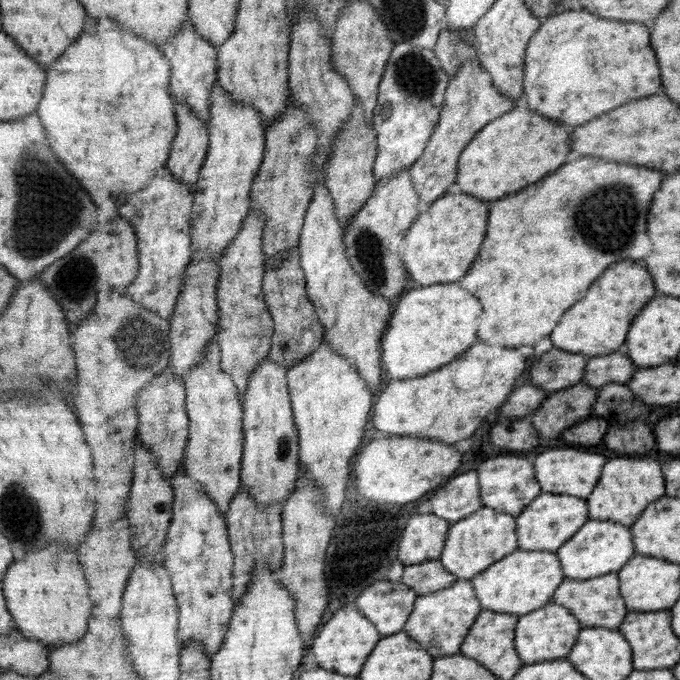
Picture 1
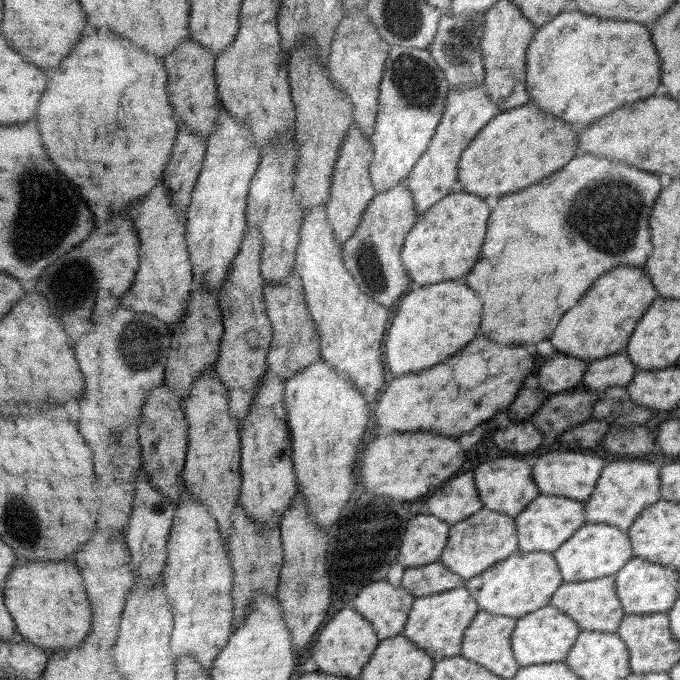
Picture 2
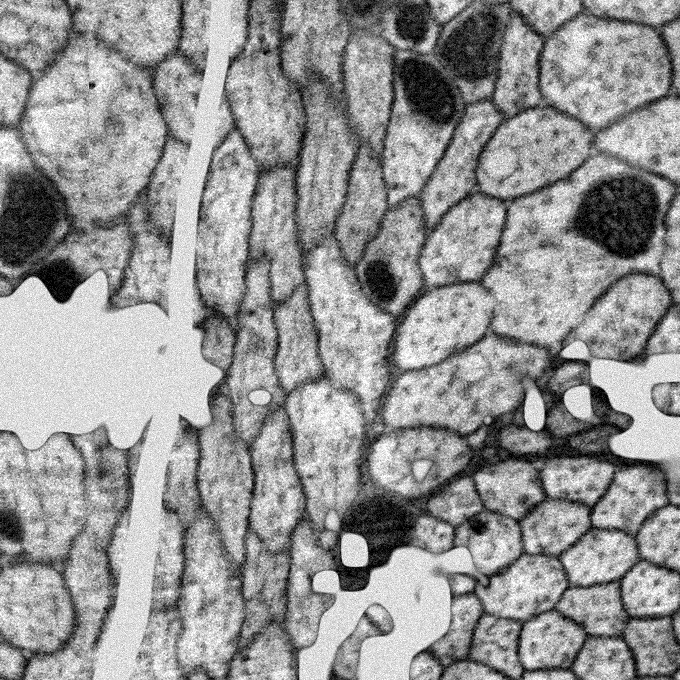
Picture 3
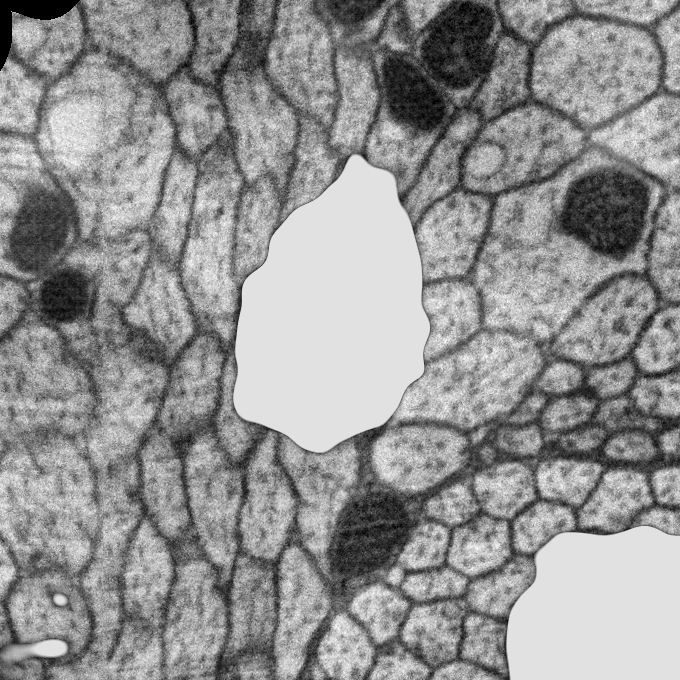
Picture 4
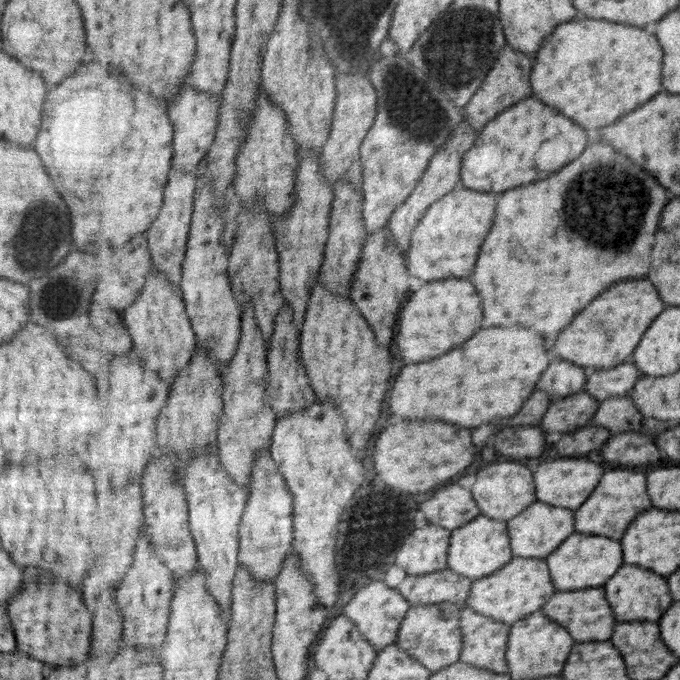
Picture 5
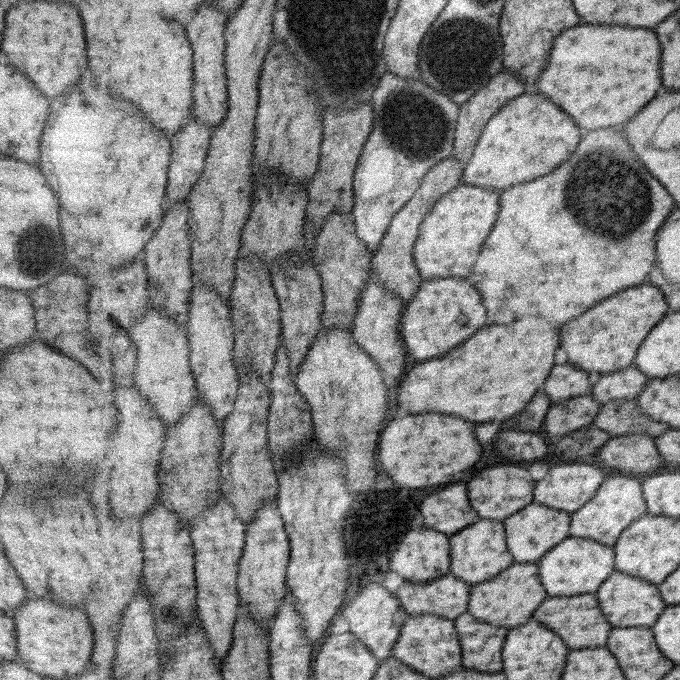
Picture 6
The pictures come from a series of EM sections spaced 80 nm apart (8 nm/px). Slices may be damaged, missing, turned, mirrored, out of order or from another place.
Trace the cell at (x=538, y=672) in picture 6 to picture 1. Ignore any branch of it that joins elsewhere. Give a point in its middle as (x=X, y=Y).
(x=549, y=635)

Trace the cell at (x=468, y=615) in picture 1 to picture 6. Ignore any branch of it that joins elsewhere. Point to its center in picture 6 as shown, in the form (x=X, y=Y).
(x=433, y=645)

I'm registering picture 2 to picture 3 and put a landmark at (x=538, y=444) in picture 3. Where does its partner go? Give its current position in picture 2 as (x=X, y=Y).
(x=532, y=443)

